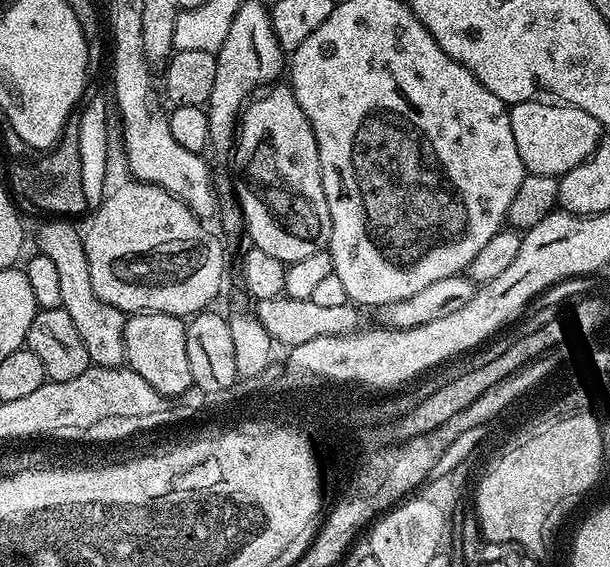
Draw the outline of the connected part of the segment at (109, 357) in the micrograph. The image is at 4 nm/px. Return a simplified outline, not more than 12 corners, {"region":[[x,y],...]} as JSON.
{"region":[[48,219],[36,241],[54,262],[93,365],[126,361],[126,314],[90,283],[81,230]]}

